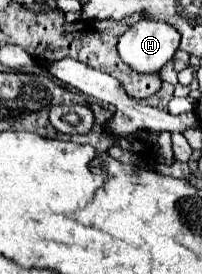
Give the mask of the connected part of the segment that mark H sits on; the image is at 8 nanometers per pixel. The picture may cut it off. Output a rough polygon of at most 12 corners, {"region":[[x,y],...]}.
{"region":[[144,17],[118,41],[138,73],[158,73],[178,49],[178,31]]}

